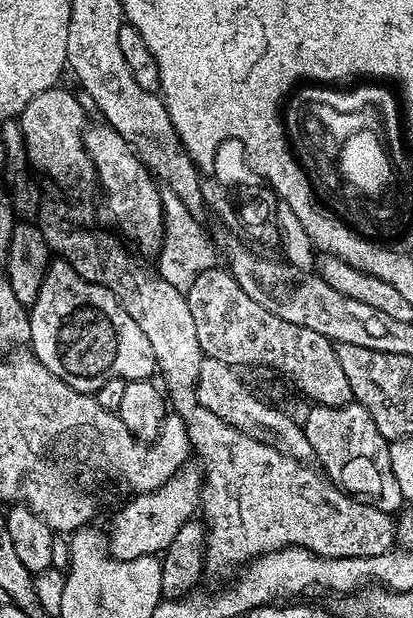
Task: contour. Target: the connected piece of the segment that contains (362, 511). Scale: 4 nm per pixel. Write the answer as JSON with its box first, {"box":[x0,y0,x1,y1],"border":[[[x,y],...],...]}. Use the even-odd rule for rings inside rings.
{"box":[19,87,397,573],"border":[[[54,87],[35,95],[35,99],[31,99],[27,107],[23,107],[19,118],[32,172],[45,176],[49,193],[54,197],[50,205],[49,202],[42,204],[39,210],[39,228],[50,250],[58,258],[66,261],[83,279],[107,287],[107,291],[121,300],[127,315],[131,315],[143,335],[147,335],[151,351],[155,351],[157,373],[165,380],[163,389],[167,394],[168,404],[172,412],[183,419],[187,435],[193,444],[193,453],[203,470],[199,513],[207,526],[205,573],[221,573],[232,565],[241,567],[256,557],[264,557],[265,554],[280,549],[306,549],[320,557],[370,557],[390,552],[397,539],[397,527],[390,514],[384,513],[375,503],[358,499],[345,490],[338,489],[316,468],[308,469],[304,460],[283,455],[275,451],[275,447],[243,435],[243,431],[231,427],[231,423],[223,423],[223,419],[217,418],[199,403],[197,380],[203,354],[199,347],[199,334],[195,332],[195,319],[191,316],[188,296],[171,287],[161,276],[154,276],[152,273],[153,278],[148,267],[140,265],[132,252],[125,253],[124,247],[111,234],[104,233],[101,229],[84,229],[81,226],[93,221],[93,196],[96,198],[99,193],[97,172],[85,150],[83,138],[87,120],[85,121],[85,109],[81,106],[82,98],[61,88]]]}

